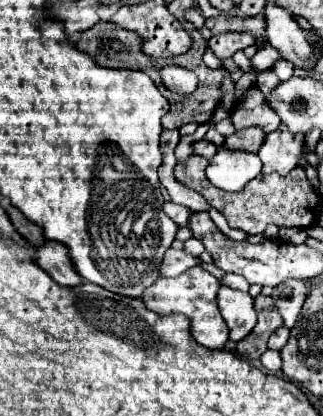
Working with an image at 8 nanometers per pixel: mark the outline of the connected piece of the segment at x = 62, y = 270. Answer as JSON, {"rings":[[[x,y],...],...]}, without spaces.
{"rings":[[[48,240],[46,246],[38,248],[36,262],[42,270],[46,270],[62,286],[82,284],[82,276],[78,276],[78,270],[74,270],[74,262],[68,256],[68,248],[60,242]]]}

